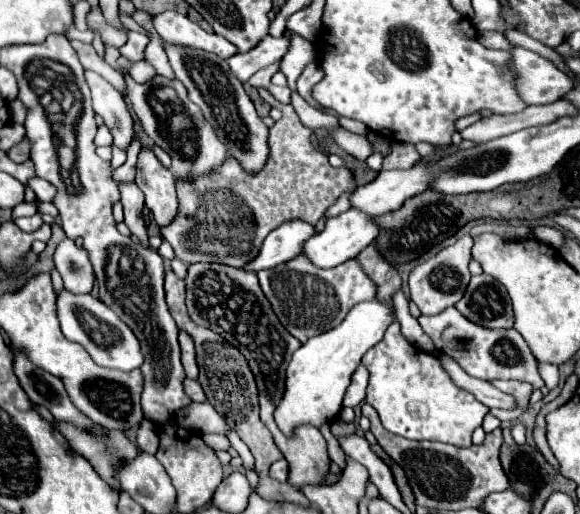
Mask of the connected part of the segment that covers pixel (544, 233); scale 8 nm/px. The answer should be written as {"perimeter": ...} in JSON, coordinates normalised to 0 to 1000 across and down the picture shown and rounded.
{"perimeter":[[[924,440],[917,451],[921,451],[921,459],[924,459],[928,467],[934,467],[938,475],[955,479],[959,486],[966,486],[966,479],[969,479],[969,471],[972,471],[969,451],[966,451],[962,444],[952,444],[952,440]]]}

